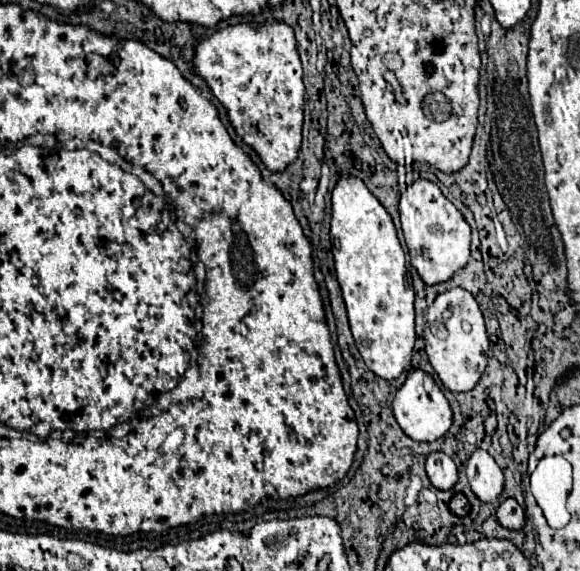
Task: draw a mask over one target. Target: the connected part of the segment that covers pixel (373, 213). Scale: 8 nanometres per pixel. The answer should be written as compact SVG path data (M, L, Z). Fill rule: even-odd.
M340 177L332 191L330 237L336 277L356 347L374 375L396 379L410 365L416 341L414 289L408 281L404 251L392 217L358 177Z

